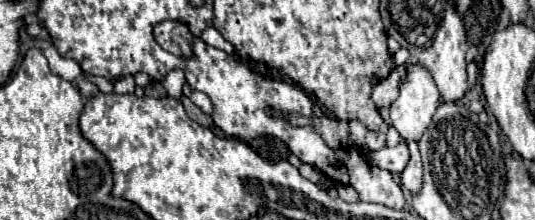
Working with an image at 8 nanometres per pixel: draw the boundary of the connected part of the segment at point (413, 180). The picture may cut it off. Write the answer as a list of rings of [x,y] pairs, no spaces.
[[[405,141],[409,151],[411,151],[411,157],[409,157],[409,163],[405,167],[405,171],[401,173],[401,183],[403,187],[409,191],[409,193],[417,193],[417,189],[421,187],[421,175],[423,175],[423,167],[421,167],[421,157],[419,157],[419,151],[417,151],[417,143],[415,141]]]

